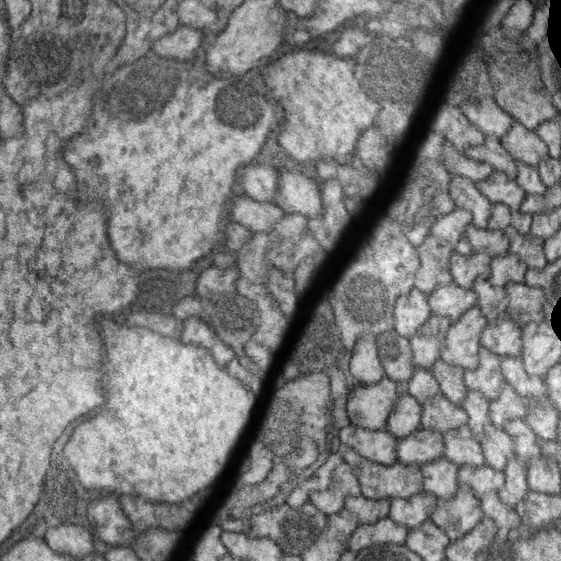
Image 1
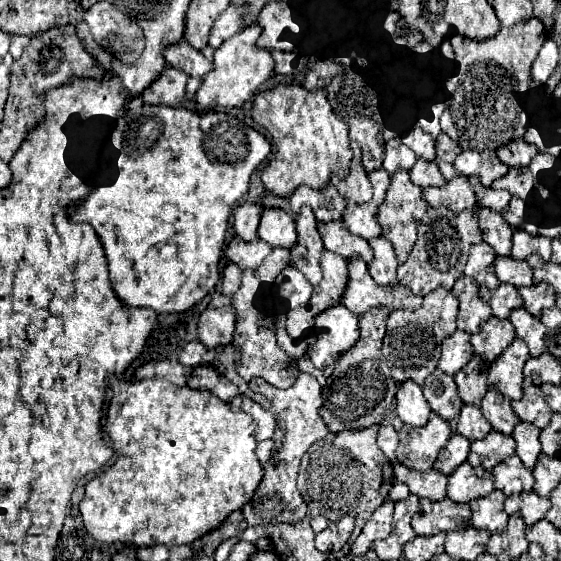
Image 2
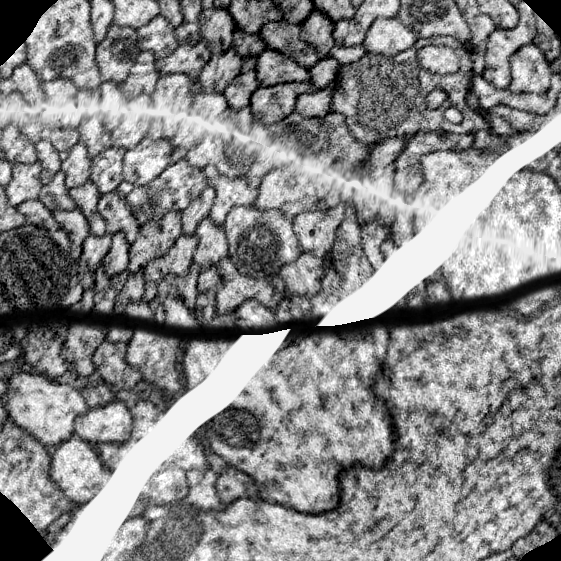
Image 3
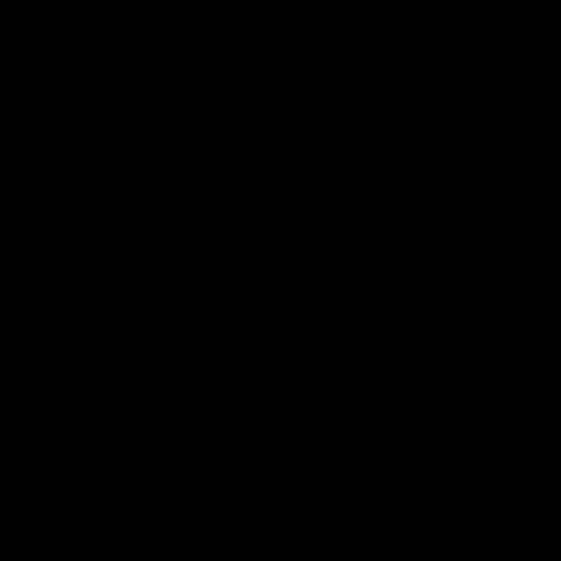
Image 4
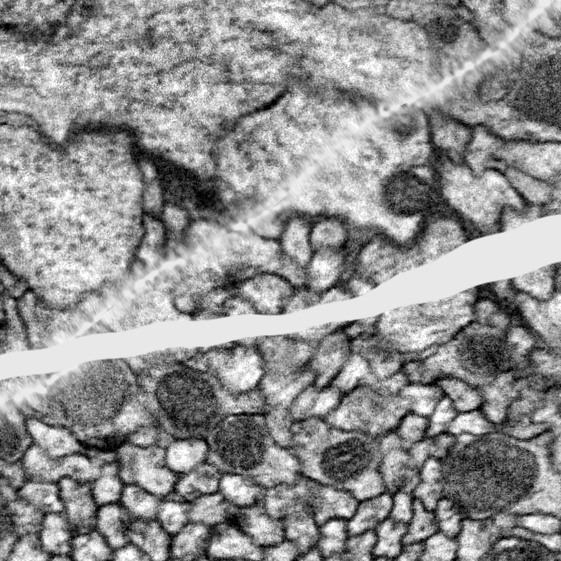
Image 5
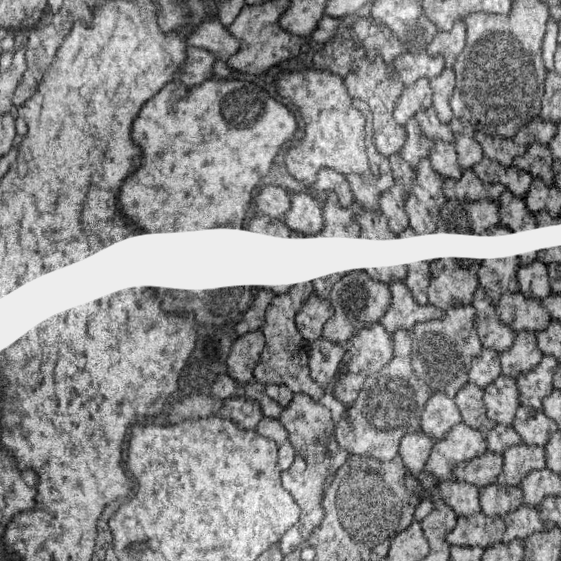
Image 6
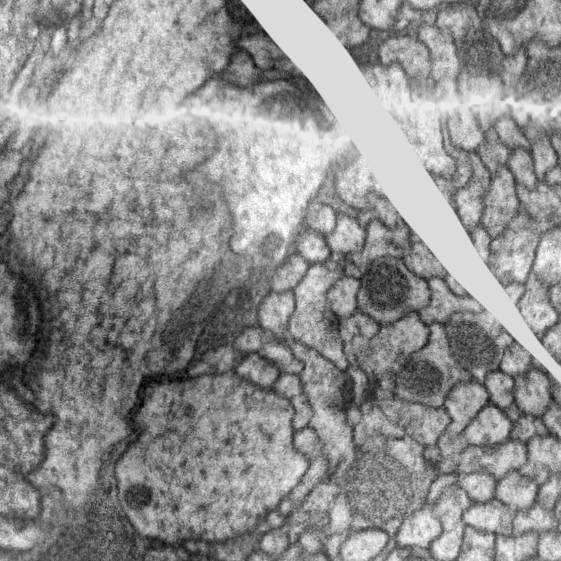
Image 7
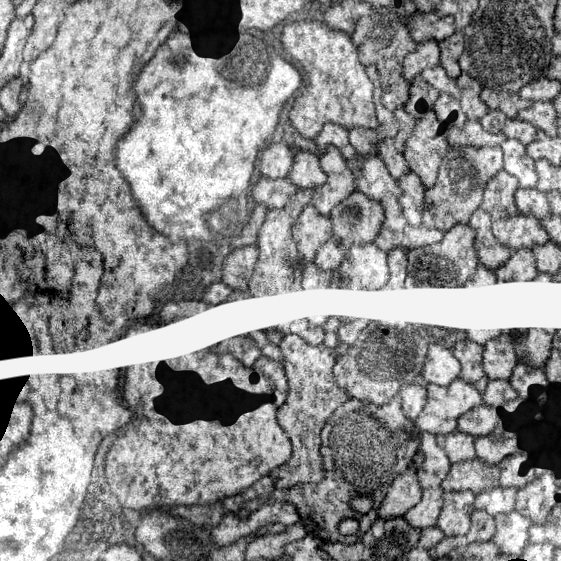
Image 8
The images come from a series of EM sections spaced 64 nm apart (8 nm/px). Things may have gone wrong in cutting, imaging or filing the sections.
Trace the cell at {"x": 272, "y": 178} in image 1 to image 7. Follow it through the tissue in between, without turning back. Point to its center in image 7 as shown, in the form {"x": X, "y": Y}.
{"x": 326, "y": 219}

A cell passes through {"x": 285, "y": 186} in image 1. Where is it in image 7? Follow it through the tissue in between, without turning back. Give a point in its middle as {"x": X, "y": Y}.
{"x": 349, "y": 237}

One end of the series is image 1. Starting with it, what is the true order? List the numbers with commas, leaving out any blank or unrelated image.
1, 2, 5, 8, 6, 3, 7

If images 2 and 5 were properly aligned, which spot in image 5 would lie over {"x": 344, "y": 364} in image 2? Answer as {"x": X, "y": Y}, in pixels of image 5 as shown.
{"x": 212, "y": 380}

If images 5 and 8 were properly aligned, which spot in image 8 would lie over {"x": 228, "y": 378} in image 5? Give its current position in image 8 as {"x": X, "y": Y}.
{"x": 368, "y": 281}

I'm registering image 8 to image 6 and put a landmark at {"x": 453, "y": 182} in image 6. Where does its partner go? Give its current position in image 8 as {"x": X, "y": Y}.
{"x": 458, "y": 134}

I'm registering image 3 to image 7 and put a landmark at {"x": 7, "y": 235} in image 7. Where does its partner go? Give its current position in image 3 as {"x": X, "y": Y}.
{"x": 535, "y": 528}

